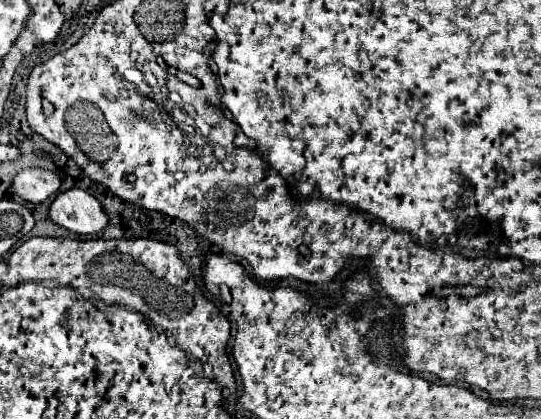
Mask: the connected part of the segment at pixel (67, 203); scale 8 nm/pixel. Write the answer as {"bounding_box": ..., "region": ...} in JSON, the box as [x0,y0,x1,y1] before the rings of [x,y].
{"bounding_box":[49,189,107,235],"region":[[[83,189],[59,193],[49,207],[49,219],[77,235],[97,235],[107,225],[101,203]]]}

